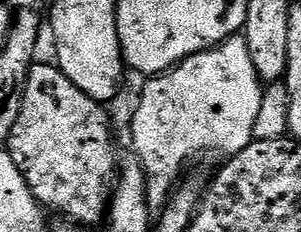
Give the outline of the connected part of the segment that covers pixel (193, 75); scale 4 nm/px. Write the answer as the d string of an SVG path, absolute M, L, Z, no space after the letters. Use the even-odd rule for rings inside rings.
M239 33L231 35L220 46L213 47L212 50L201 51L198 54L192 54L186 59L182 60L177 66L171 68L167 72L162 72L161 75L153 76L149 78L140 95L138 105L134 111L132 117L132 125L130 127L130 135L132 137L132 143L136 152L139 163L146 171L146 199L149 201L149 209L151 214L159 214L165 207L167 201L175 190L176 184L181 180L182 167L186 161L194 158L198 153L210 153L212 151L216 153L224 153L223 156L229 157L232 155L238 155L250 143L253 143L256 138L256 125L260 119L262 113L262 107L264 105L264 84L256 73L256 67L252 62L251 53L248 52L247 39L245 34Z

